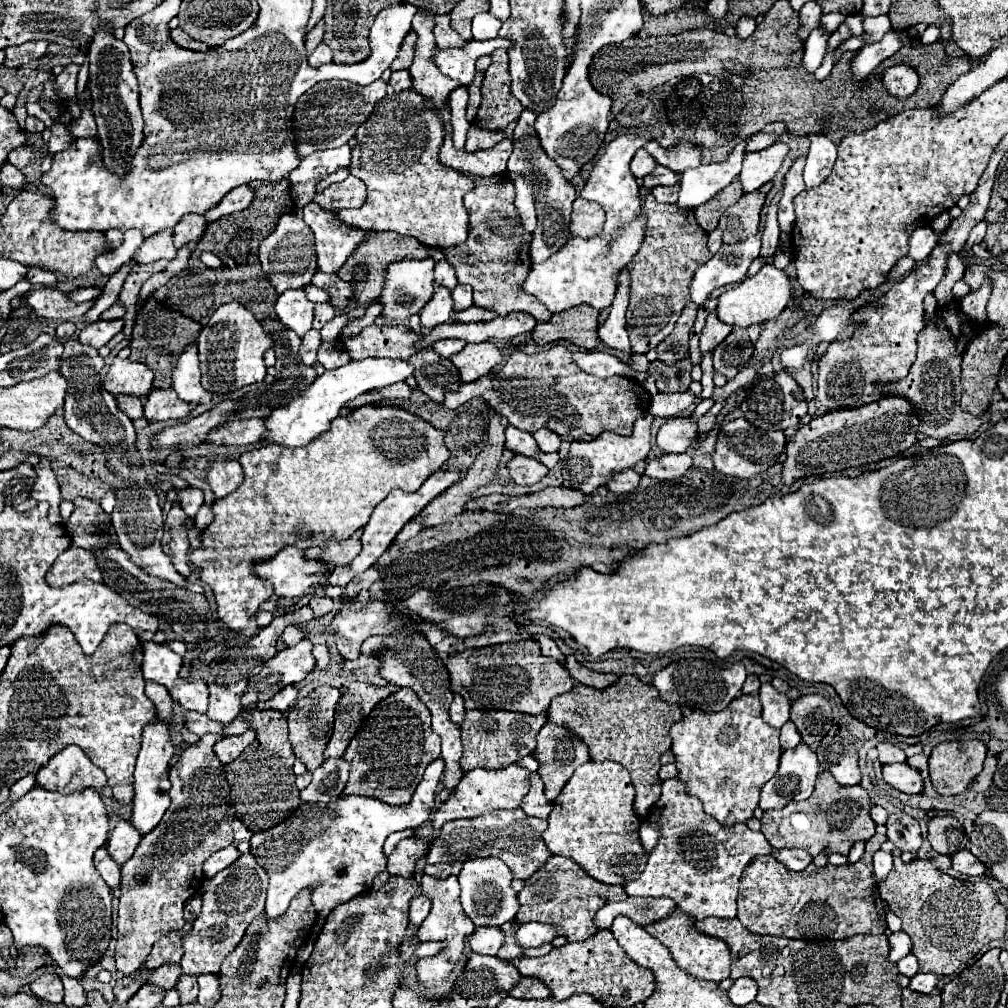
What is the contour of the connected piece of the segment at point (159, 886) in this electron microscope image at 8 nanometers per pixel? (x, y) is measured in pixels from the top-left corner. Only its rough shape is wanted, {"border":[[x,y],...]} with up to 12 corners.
{"border":[[205,734],[171,806],[121,866],[117,970],[185,926],[203,862],[233,844],[227,766]]}

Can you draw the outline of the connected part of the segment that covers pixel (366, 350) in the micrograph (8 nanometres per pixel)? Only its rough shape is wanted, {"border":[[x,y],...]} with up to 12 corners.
{"border":[[371,324],[341,340],[353,360],[407,360],[417,352],[407,326]]}

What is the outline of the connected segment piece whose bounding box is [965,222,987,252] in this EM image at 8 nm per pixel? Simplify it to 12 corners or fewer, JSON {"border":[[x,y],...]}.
{"border":[[987,222],[979,224],[971,230],[967,244],[967,252],[973,244],[983,242]]}

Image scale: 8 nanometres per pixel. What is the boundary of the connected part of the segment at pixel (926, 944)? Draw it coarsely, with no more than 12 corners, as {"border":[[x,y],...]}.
{"border":[[929,860],[879,884],[921,972],[949,976],[1005,936],[985,880]]}

